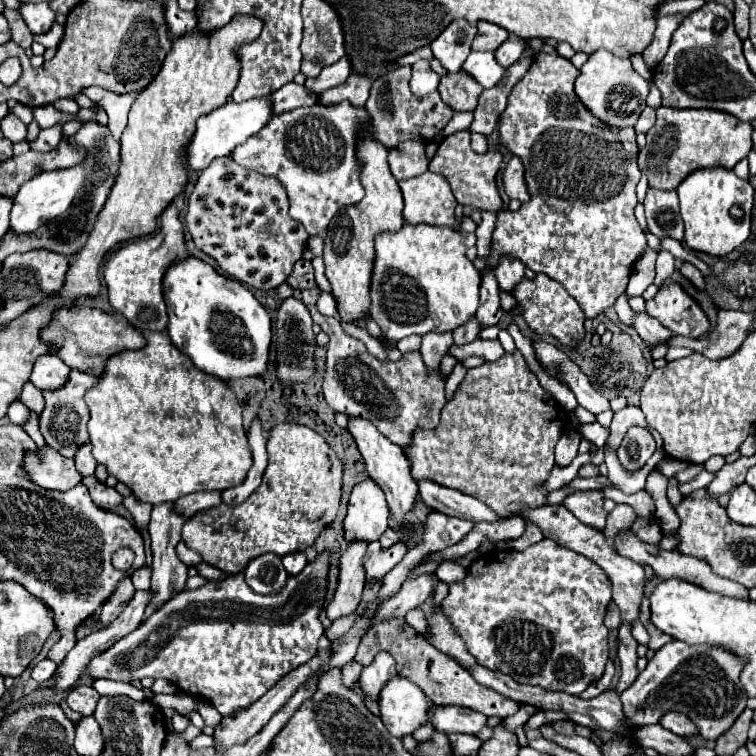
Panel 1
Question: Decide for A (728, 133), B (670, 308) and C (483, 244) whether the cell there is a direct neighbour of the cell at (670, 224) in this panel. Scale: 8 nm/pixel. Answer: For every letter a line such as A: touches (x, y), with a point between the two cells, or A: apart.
A: touches (661, 189)
B: apart
C: apart

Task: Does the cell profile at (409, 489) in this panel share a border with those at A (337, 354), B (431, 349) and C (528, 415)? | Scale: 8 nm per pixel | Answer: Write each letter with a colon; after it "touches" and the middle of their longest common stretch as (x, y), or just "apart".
A: touches (377, 429)
B: apart
C: touches (409, 464)

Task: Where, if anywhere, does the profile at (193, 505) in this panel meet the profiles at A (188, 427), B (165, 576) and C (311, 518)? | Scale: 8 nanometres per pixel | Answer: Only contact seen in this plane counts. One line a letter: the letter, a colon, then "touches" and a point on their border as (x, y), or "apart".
A: touches (198, 491)
B: touches (178, 512)
C: touches (204, 510)

